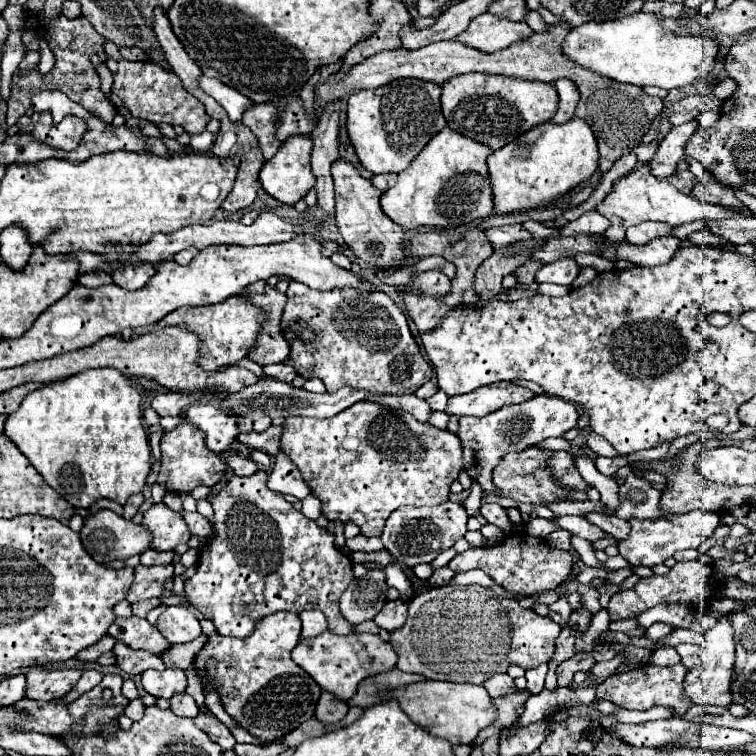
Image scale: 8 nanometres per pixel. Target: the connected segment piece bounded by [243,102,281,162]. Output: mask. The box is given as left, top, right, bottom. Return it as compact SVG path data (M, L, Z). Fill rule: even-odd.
M271 102L267 104L255 104L243 114L243 124L251 128L251 132L259 140L259 148L263 150L263 160L269 162L281 142L273 136L275 134L275 106Z

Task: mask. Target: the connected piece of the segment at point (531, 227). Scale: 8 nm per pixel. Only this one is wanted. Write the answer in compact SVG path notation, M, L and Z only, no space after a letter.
M529 220L527 222L523 223L523 226L535 237L538 238L558 238L560 236L560 230L557 228L549 228L546 226L543 226L542 223Z

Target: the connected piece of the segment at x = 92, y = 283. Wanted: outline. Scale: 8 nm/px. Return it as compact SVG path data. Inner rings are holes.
M85 274L83 278L79 278L79 284L87 286L87 288L95 288L101 284L111 284L111 276L107 276L107 274Z

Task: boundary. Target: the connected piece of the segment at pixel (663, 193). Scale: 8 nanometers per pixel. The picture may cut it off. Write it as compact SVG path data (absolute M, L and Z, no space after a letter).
M643 162L639 168L635 168L631 174L627 174L625 178L617 180L613 190L607 194L607 198L597 206L597 212L601 212L603 216L609 218L611 224L623 224L625 228L653 220L653 222L663 222L669 226L679 226L679 224L691 224L695 220L723 220L723 218L741 218L743 208L731 208L731 206L715 206L709 202L701 202L695 196L683 194L681 190L677 190L673 184L657 180L651 174L651 166L649 162Z

